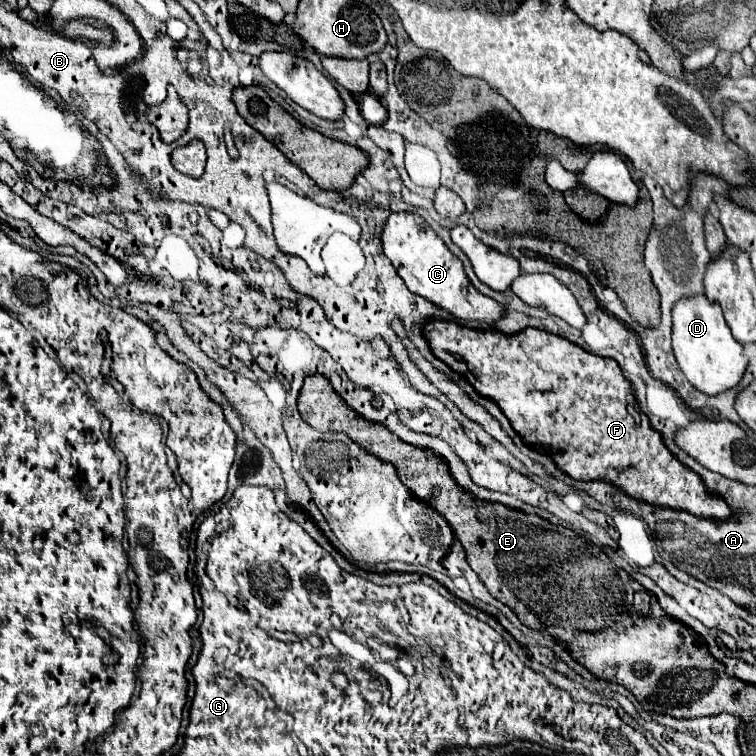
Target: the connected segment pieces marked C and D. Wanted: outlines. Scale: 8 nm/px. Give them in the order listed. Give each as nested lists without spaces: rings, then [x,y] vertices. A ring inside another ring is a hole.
[[[394,212],[388,216],[382,228],[382,250],[390,258],[392,266],[396,268],[398,276],[404,280],[410,292],[426,296],[426,300],[434,302],[436,306],[448,310],[456,318],[462,320],[478,320],[492,324],[504,312],[504,308],[480,294],[464,274],[462,262],[446,248],[446,244],[436,236],[436,232],[426,224],[422,216],[416,212]]]
[[[706,296],[680,300],[672,310],[672,322],[674,354],[690,384],[706,396],[718,396],[730,388],[736,388],[748,368],[748,358],[744,356],[742,344],[734,340],[718,304],[710,304]]]

